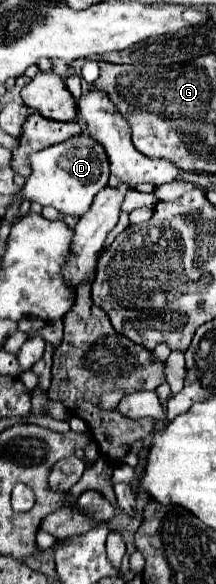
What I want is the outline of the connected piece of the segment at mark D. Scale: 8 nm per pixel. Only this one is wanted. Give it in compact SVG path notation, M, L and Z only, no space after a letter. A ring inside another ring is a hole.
M86 133L30 153L28 163L32 167L32 173L26 179L24 187L18 191L18 199L52 205L64 215L84 215L90 209L96 193L106 187L110 175L110 163L106 159L104 147L100 143L94 143L94 139L90 139Z

